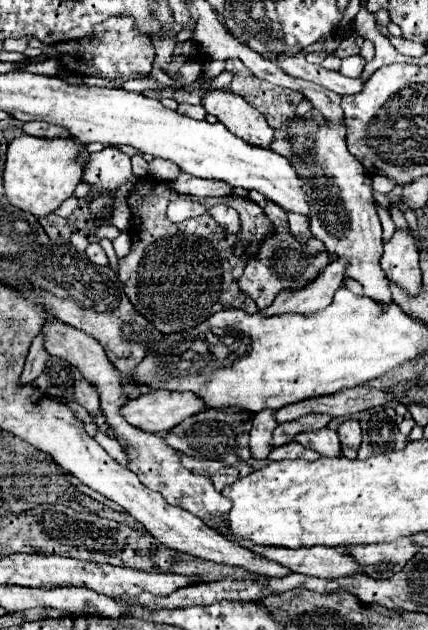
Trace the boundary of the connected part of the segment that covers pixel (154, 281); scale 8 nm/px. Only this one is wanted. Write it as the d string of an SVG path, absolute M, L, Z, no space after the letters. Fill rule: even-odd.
M145 176L141 186L129 196L131 208L131 228L129 236L133 242L131 252L119 260L119 280L125 286L125 294L131 304L147 318L151 324L163 332L173 334L187 328L193 328L205 322L209 316L221 310L245 310L247 314L255 314L259 308L247 296L243 296L237 288L237 278L243 272L243 264L247 256L235 256L233 248L239 240L253 242L271 236L271 222L265 212L251 202L249 198L239 196L223 196L223 198L199 198L207 208L211 204L227 204L233 206L241 216L241 234L235 238L227 238L223 230L215 224L209 214L185 220L181 224L173 224L165 210L177 194L169 192L169 186L153 176Z

